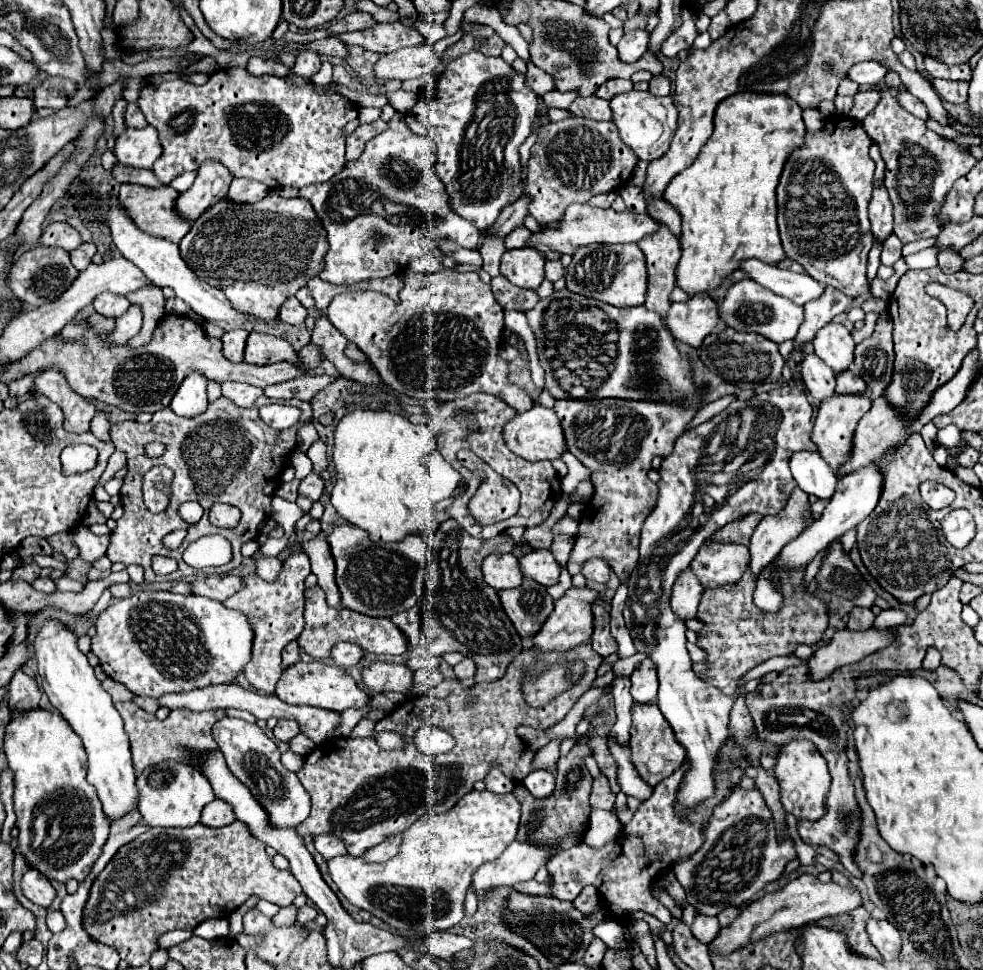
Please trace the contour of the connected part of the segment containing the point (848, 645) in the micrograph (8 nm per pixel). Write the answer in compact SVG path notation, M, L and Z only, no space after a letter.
M844 628L834 634L830 644L818 648L812 654L812 658L808 660L810 676L814 680L820 680L830 676L834 668L860 662L862 658L888 646L892 642L890 636L892 634L888 630L878 632L874 628L868 628L866 632L850 632L848 628Z

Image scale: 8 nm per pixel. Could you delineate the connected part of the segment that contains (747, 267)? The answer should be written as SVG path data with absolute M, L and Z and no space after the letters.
M744 260L742 270L764 288L790 298L796 304L806 304L814 298L822 296L824 286L810 278L808 274L794 274L790 270L782 270L772 264L764 264L760 260Z

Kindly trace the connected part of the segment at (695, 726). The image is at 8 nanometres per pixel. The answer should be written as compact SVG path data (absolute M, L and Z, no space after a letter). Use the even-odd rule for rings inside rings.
M796 380L794 388L782 386L778 392L780 396L776 396L776 390L770 390L764 392L762 398L758 394L746 402L734 400L724 412L684 432L676 440L674 452L664 458L658 470L660 498L654 512L644 522L640 560L628 582L628 600L624 608L626 628L634 640L636 650L648 652L658 666L658 708L670 722L678 742L686 748L688 760L692 762L692 768L686 772L678 790L676 808L682 816L698 802L714 794L714 758L728 738L730 710L736 698L746 692L744 683L768 672L780 672L801 663L794 654L770 658L745 674L736 692L726 696L694 674L692 660L686 650L684 620L678 620L670 610L672 584L678 574L694 560L694 554L698 554L702 542L722 526L736 522L750 512L776 516L786 506L796 486L788 468L790 454L816 448L816 444L810 440L813 409L808 404L800 380ZM716 472L724 472L722 478L726 480L726 485L715 485ZM708 495L716 502L712 512L708 508Z

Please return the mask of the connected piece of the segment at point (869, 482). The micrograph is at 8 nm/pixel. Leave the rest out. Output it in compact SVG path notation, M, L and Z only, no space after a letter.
M872 462L870 466L864 466L862 470L854 470L846 476L840 476L836 492L830 498L830 502L826 504L822 518L814 520L798 538L788 542L782 548L782 552L776 556L776 558L780 558L780 566L784 566L784 570L794 570L794 568L802 568L802 566L810 564L814 560L814 556L822 548L826 548L832 540L838 540L844 532L848 532L850 528L856 528L856 524L860 524L876 508L878 498L882 494L882 486L884 486L884 474L882 474L882 468L878 466L878 462Z

